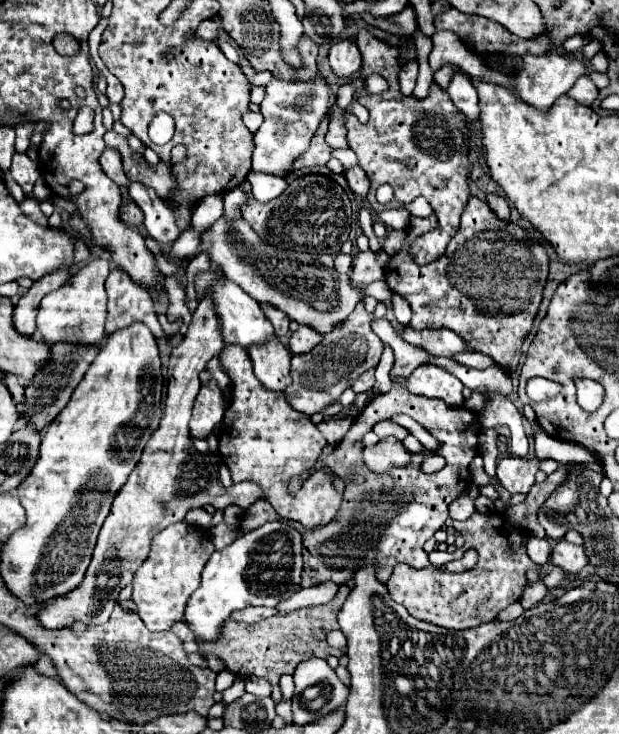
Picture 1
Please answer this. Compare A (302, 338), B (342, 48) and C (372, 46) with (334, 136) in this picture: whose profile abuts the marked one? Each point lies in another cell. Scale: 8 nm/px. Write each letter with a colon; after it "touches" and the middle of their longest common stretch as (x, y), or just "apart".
A: apart
B: apart
C: touches (346, 129)

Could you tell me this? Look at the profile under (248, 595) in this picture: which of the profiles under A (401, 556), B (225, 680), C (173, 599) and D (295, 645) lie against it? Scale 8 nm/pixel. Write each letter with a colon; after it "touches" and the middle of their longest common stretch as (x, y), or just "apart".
A: touches (302, 555)
B: apart
C: touches (198, 585)
D: touches (217, 636)

